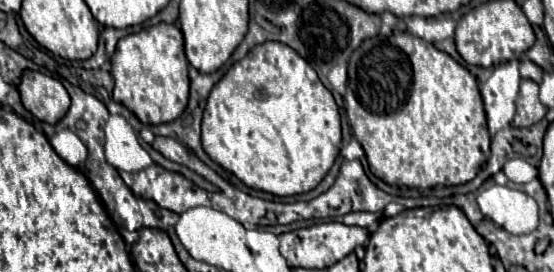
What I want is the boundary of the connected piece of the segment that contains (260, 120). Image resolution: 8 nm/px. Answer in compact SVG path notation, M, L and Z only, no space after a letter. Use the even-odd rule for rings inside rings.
M265 42L265 44L259 44L259 46L251 48L249 54L243 60L235 62L227 70L227 74L213 86L213 90L211 90L209 98L207 98L207 108L203 112L201 140L203 140L203 150L209 154L209 158L213 162L217 162L219 166L223 166L225 170L229 170L231 174L235 174L249 188L271 192L275 196L295 196L295 194L303 194L303 192L313 190L325 178L329 168L333 166L333 162L335 162L335 158L339 154L339 146L341 146L341 120L339 120L337 104L335 104L331 92L321 84L315 70L293 48L289 48L285 44L279 44L279 42Z

